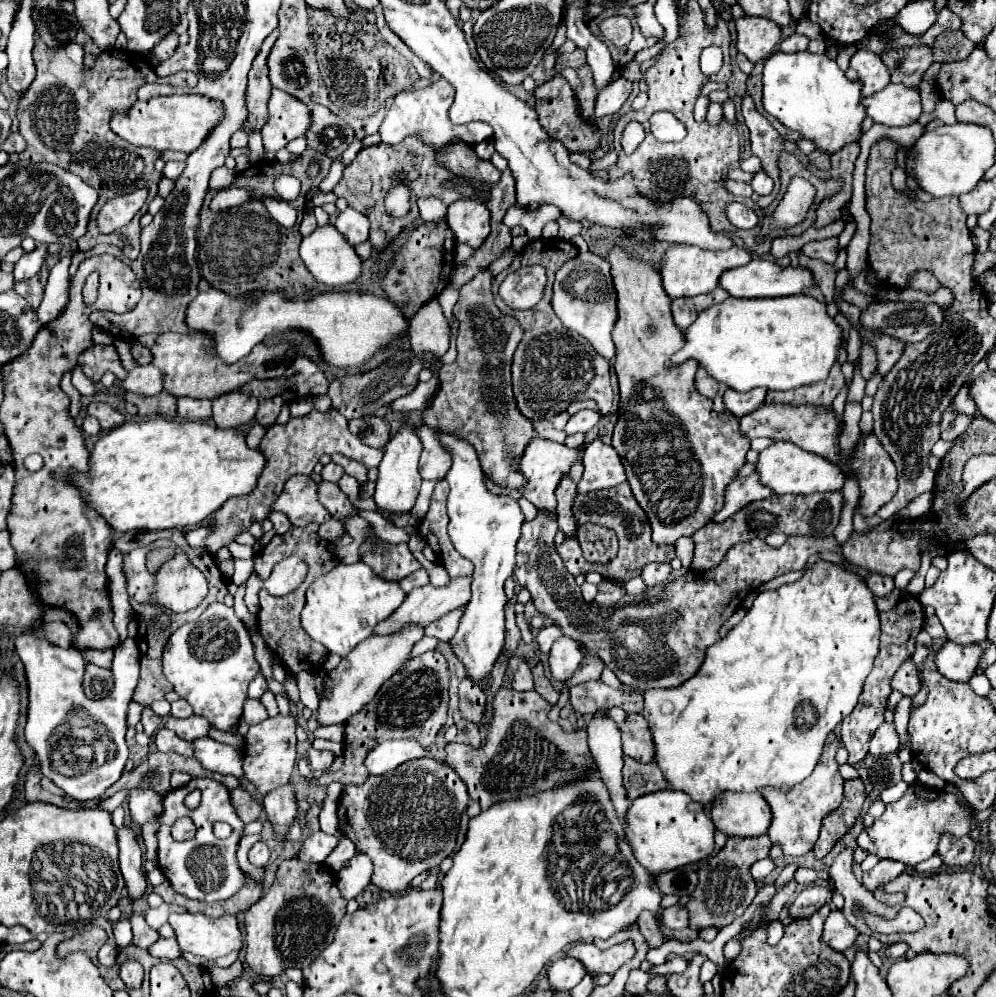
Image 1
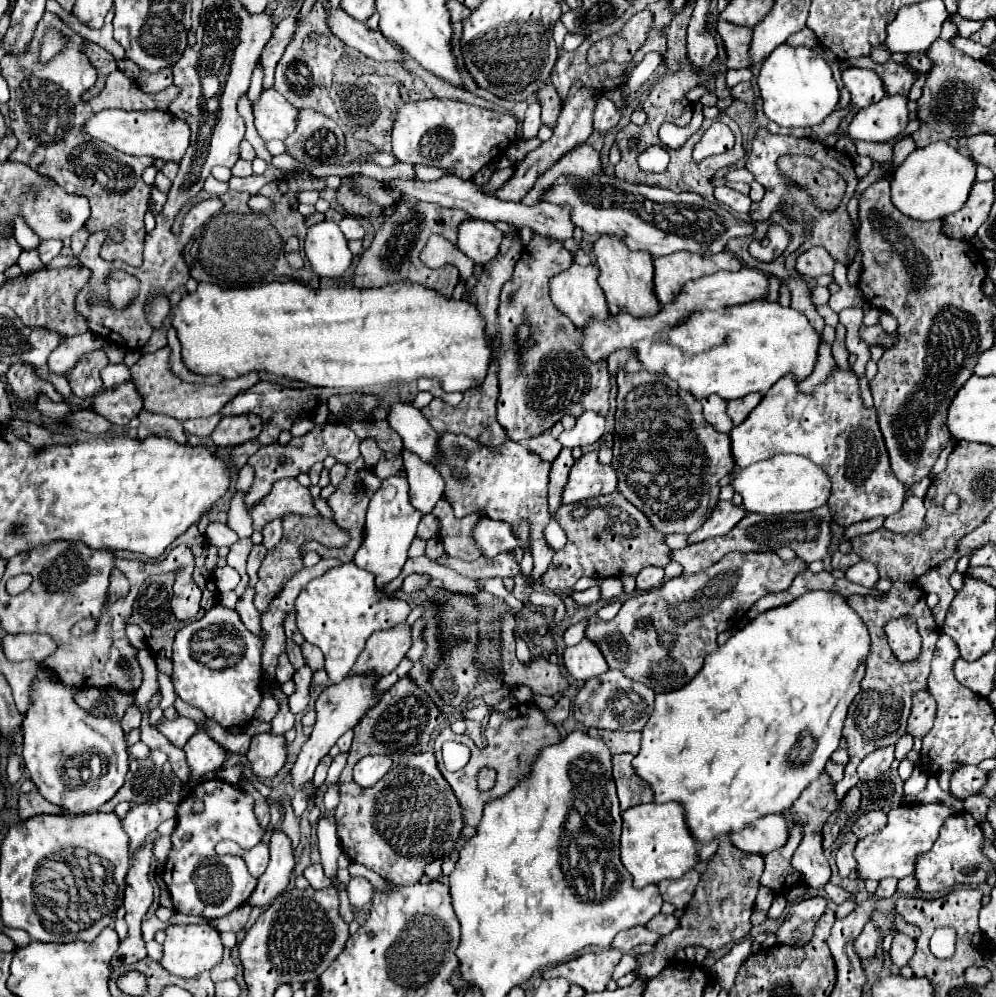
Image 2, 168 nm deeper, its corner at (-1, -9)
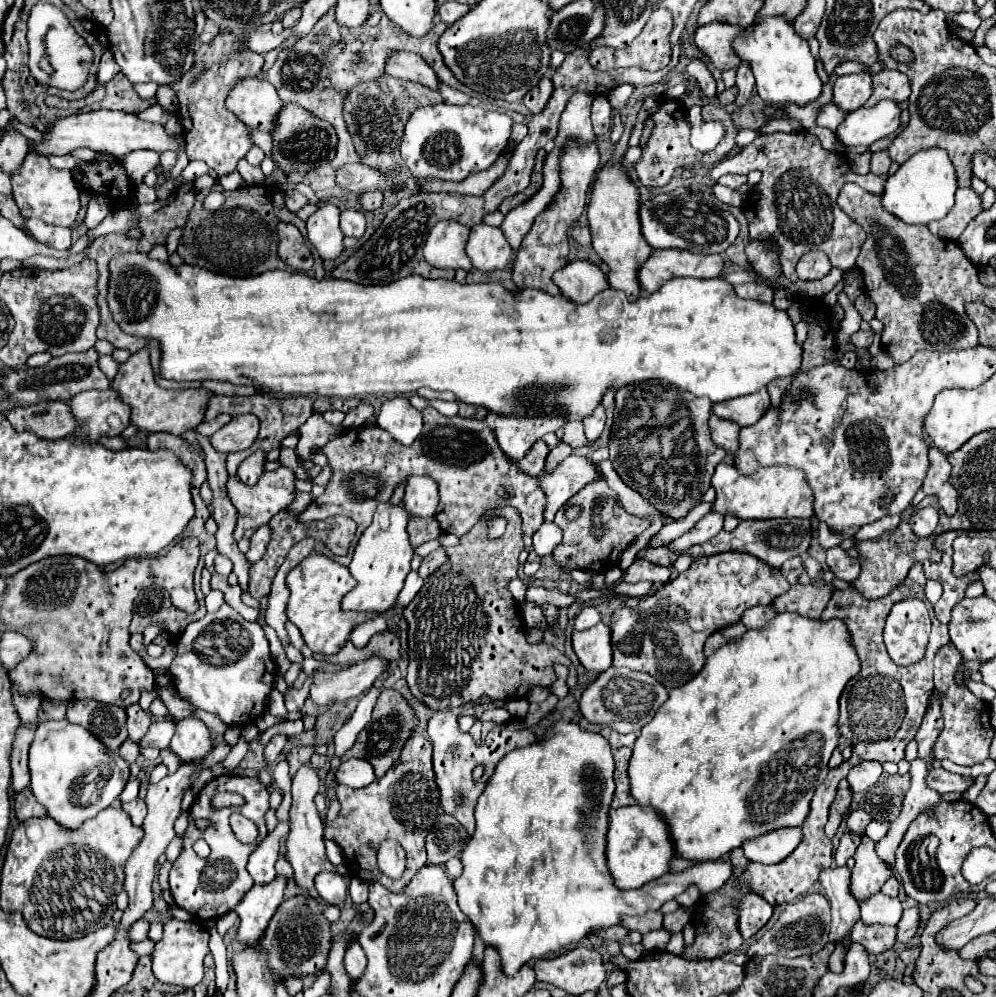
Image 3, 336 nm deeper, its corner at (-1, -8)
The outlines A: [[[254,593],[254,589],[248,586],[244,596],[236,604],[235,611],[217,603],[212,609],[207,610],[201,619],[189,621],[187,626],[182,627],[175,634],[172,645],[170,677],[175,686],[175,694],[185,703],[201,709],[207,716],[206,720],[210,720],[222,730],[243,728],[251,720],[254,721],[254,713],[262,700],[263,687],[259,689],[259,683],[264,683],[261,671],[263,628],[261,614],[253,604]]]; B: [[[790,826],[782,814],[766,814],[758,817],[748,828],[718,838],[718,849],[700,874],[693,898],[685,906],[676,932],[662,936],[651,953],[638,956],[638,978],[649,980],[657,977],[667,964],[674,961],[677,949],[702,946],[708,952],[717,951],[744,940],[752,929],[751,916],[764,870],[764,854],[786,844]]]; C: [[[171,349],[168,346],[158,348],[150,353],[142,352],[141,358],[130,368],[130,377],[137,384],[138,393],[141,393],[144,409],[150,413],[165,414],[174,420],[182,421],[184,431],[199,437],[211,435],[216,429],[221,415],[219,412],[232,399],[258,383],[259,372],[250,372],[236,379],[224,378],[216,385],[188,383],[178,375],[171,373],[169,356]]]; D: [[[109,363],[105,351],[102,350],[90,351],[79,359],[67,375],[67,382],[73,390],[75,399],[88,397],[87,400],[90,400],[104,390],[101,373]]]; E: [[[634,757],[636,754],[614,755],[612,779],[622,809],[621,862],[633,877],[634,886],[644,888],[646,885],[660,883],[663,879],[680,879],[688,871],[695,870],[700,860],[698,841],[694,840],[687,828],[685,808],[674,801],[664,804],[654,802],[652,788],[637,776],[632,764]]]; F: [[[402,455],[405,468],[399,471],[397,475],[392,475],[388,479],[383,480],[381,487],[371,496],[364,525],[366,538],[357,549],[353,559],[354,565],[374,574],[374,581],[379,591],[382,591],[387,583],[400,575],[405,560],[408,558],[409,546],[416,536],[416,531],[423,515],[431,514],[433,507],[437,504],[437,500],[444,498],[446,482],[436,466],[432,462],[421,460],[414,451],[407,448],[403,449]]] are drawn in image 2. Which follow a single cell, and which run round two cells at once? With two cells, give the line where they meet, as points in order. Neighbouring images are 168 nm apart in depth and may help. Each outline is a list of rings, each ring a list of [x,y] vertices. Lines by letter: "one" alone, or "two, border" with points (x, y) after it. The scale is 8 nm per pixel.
A: two, border (236, 609), (242, 624), (252, 634), (262, 638)
B: two, border (728, 835), (728, 838), (738, 848), (747, 852), (763, 854)
C: two, border (218, 413), (216, 412), (210, 416), (189, 418), (182, 422)
D: one
E: two, border (653, 802), (635, 804), (622, 811)
F: two, border (404, 468), (409, 487), (408, 498), (410, 503), (424, 514)

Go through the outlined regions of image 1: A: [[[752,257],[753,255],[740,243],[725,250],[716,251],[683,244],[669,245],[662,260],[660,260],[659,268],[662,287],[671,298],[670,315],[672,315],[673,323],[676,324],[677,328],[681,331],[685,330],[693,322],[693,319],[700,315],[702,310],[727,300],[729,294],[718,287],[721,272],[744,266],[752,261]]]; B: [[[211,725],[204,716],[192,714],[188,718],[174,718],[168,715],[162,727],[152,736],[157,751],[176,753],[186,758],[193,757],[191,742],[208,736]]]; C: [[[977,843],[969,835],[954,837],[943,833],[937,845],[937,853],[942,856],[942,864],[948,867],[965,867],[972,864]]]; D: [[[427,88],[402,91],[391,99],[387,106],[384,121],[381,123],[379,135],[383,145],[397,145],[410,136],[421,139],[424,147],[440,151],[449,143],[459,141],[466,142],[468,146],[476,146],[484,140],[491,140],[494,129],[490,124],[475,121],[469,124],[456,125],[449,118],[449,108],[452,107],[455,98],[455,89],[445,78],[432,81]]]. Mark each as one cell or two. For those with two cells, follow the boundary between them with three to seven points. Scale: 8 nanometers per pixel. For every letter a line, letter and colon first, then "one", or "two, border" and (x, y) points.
A: two, border (717, 287), (706, 293), (671, 299)
B: two, border (162, 726), (167, 727), (178, 736), (190, 742)
C: one
D: one

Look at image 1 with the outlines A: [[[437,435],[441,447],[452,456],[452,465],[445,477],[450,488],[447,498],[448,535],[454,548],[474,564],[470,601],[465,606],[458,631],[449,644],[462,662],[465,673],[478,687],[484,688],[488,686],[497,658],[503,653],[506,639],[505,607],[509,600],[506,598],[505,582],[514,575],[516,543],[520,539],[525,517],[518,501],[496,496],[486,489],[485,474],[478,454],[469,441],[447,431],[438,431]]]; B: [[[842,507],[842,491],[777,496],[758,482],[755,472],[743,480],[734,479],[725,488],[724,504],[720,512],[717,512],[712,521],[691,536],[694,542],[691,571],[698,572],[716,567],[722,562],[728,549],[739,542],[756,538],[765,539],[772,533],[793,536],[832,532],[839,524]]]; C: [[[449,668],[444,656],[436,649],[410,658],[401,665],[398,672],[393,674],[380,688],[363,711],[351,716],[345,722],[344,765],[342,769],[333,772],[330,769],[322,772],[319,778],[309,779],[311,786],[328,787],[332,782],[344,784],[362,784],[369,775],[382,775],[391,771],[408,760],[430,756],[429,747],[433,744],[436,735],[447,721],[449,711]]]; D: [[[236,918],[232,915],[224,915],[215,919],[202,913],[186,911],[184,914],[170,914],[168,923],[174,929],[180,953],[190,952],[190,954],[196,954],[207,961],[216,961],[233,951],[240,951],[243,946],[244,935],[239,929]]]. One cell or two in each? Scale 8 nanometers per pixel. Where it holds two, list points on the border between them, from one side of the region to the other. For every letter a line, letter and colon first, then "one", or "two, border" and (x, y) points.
A: one
B: two, border (772, 495), (748, 503), (720, 523), (712, 522)
C: two, border (427, 748), (412, 738), (381, 741), (364, 757), (364, 769), (369, 774)
D: one

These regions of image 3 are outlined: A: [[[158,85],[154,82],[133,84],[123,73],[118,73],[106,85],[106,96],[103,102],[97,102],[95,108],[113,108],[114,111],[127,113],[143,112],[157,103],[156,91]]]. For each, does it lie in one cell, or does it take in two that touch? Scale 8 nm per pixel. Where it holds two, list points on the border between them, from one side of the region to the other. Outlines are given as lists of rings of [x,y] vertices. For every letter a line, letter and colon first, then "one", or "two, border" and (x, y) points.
A: two, border (134, 85), (134, 90), (143, 99), (155, 97)

